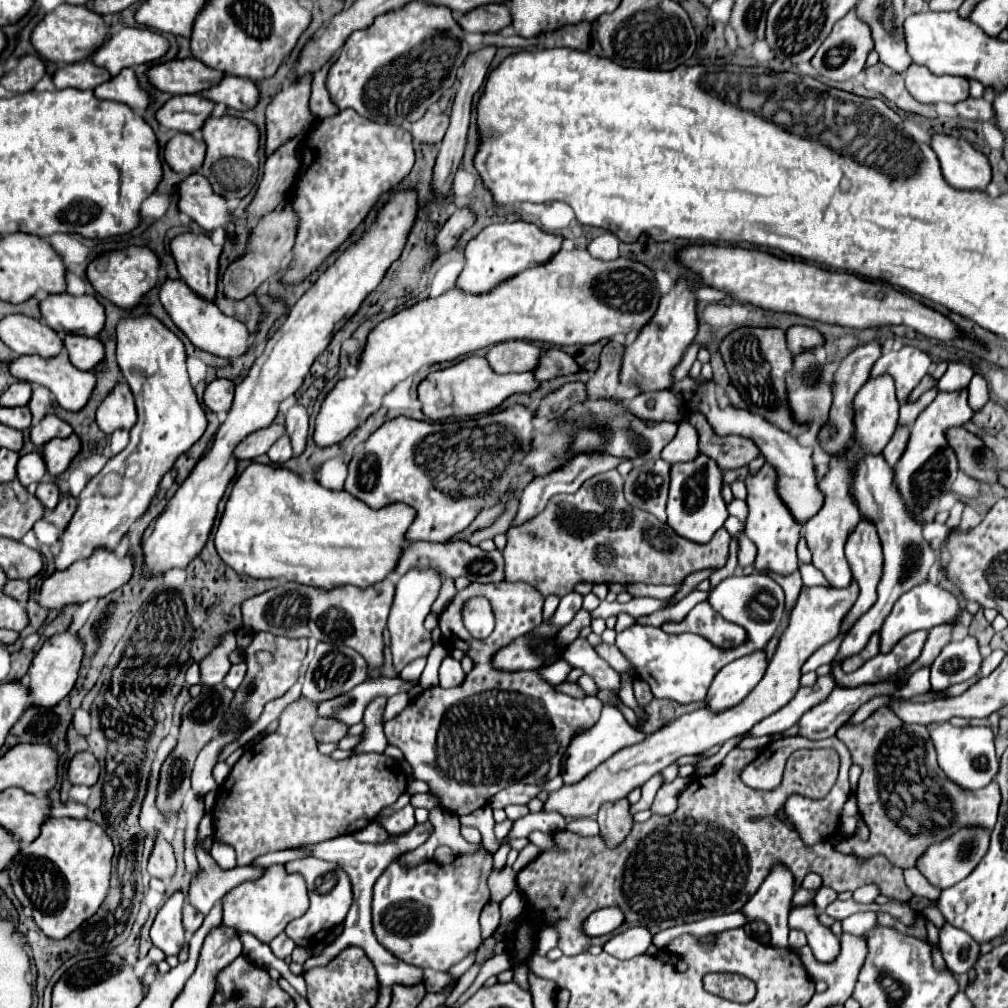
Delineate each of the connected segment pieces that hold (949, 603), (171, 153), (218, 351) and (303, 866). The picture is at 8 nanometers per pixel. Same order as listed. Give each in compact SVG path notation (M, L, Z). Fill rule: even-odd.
M922 582L922 584L914 586L912 590L908 590L906 594L902 594L898 598L898 602L894 604L890 616L884 620L884 624L880 628L882 652L888 652L906 634L910 634L914 630L926 630L926 628L932 628L932 626L938 626L938 624L944 624L944 622L952 622L952 620L958 618L958 614L960 614L958 600L950 592L942 590L938 584Z
M174 134L166 146L164 146L164 160L166 164L184 176L190 176L192 172L198 172L202 166L206 146L202 146L202 140L196 140L190 134Z
M168 278L160 286L160 302L166 308L166 312L170 314L170 318L174 320L174 324L188 336L188 340L194 346L198 346L206 352L212 352L216 356L228 358L228 360L238 358L246 352L246 340L248 340L246 326L240 320L222 314L220 308L214 302L210 302L206 298L200 298L200 294L190 290L190 286L186 282Z
M302 858L302 860L292 860L286 864L288 872L300 872L306 880L308 886L308 896L310 896L310 908L308 912L290 922L286 926L286 934L296 942L296 946L302 948L314 948L316 944L320 944L334 926L338 926L340 922L344 922L350 902L352 902L352 888L350 888L350 880L346 876L346 872L332 862L322 862L318 858Z

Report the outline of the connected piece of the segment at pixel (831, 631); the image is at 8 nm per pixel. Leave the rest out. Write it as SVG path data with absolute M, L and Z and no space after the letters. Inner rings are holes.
M852 580L848 588L832 588L832 586L814 586L814 588L802 588L798 602L790 614L788 628L784 630L780 644L776 648L776 654L772 662L766 668L764 678L756 684L756 688L734 708L722 712L722 714L710 714L706 710L696 710L690 714L684 714L666 726L662 726L658 732L648 736L644 742L626 746L618 750L614 756L610 756L606 762L602 762L596 770L592 770L586 778L582 778L576 784L564 784L560 790L554 790L548 794L542 812L558 812L564 818L586 818L594 816L598 808L604 802L614 802L618 798L624 798L634 790L634 786L642 786L648 778L658 774L662 768L672 764L676 758L684 754L700 754L712 746L724 744L730 738L736 738L744 732L748 732L756 722L770 716L772 712L786 706L794 694L800 688L800 668L802 664L826 642L834 640L840 632L842 620L850 612L858 598L858 584Z

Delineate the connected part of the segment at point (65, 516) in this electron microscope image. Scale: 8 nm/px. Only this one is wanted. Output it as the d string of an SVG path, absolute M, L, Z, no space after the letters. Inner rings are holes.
M62 494L58 506L52 512L48 512L48 520L62 532L70 522L74 510L76 510L76 498L72 494Z

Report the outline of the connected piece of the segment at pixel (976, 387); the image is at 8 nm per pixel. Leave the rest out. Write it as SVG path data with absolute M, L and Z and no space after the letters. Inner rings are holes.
M974 374L970 386L968 386L968 404L974 412L982 410L988 402L988 384L980 374Z

